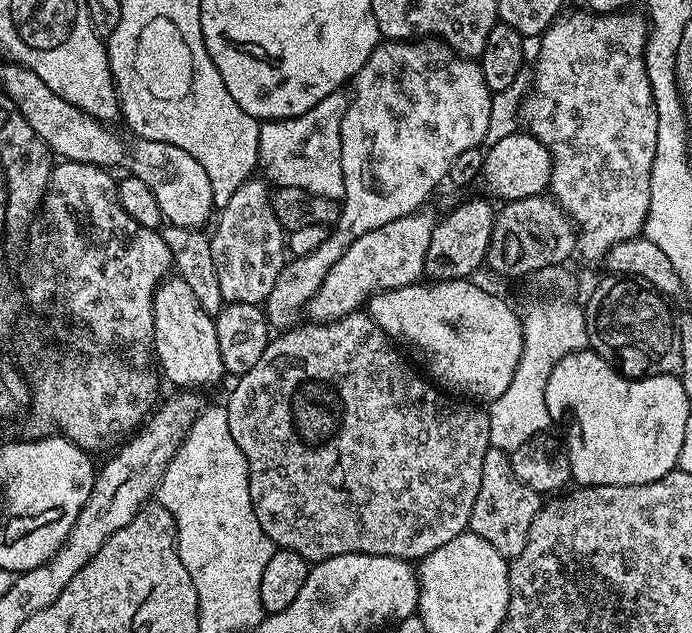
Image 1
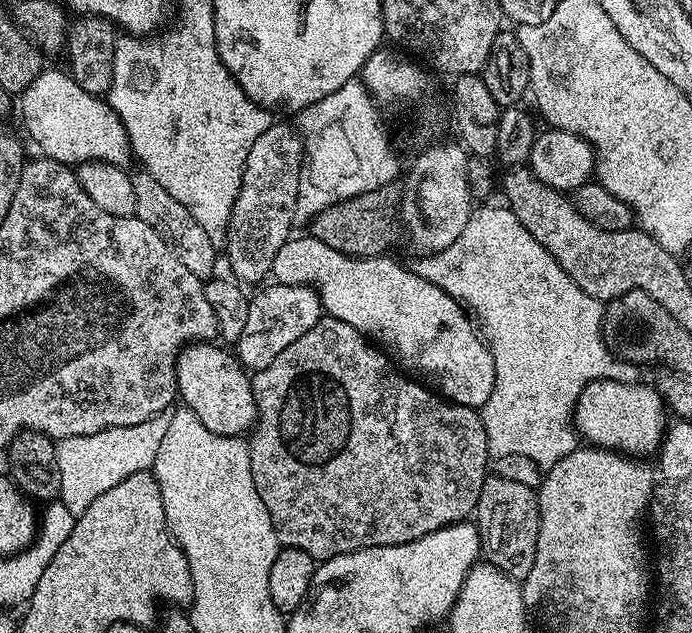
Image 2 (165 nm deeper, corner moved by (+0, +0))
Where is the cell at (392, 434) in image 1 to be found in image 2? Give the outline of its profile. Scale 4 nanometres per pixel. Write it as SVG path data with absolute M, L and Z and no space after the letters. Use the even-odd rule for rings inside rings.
M324 314L317 324L306 330L306 334L302 334L302 338L298 338L298 342L290 342L290 346L286 346L286 350L282 350L282 354L278 354L278 358L270 362L270 366L259 369L252 376L256 422L247 441L250 450L250 474L254 474L254 486L258 490L258 498L262 498L266 510L270 510L270 522L274 522L274 534L283 547L306 550L306 554L310 554L312 560L319 562L363 548L398 546L406 542L414 542L426 534L434 534L434 530L442 530L451 524L467 521L475 513L482 482L490 472L483 415L477 409L445 400L443 396L423 383L420 385L407 380L408 376L391 360L392 365L387 358L389 359L375 343L370 342L367 336L354 326L350 326L350 322L342 322L338 318Z

